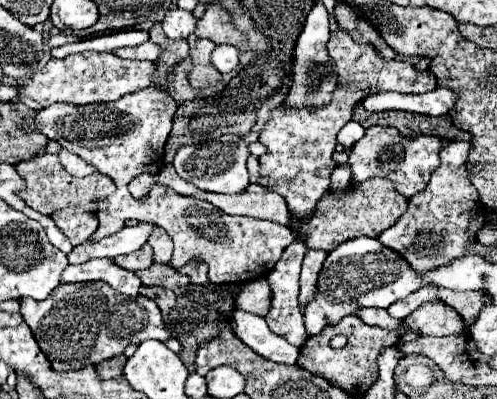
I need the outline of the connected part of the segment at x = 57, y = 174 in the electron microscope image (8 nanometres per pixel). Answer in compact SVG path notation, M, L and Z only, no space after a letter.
M56 154L34 156L34 158L18 164L16 170L26 180L26 190L22 192L22 200L26 200L26 204L30 204L30 208L38 210L40 214L52 214L66 206L84 206L84 208L96 212L96 200L106 198L108 194L114 192L114 182L100 172L94 172L86 178L76 178L76 176L68 174L62 168L62 164L58 162Z

